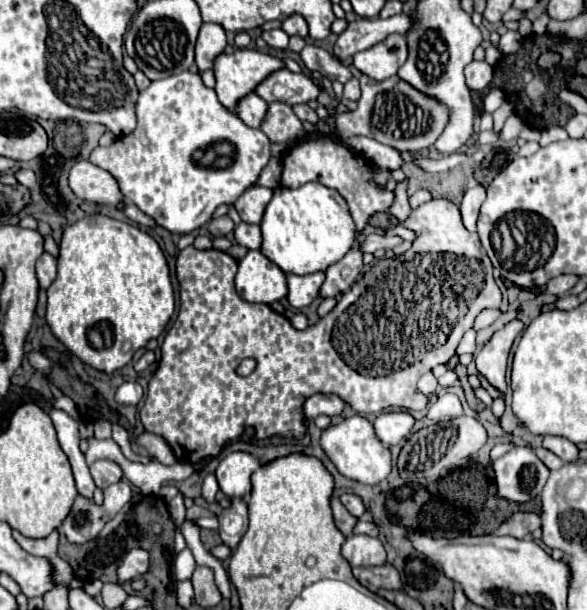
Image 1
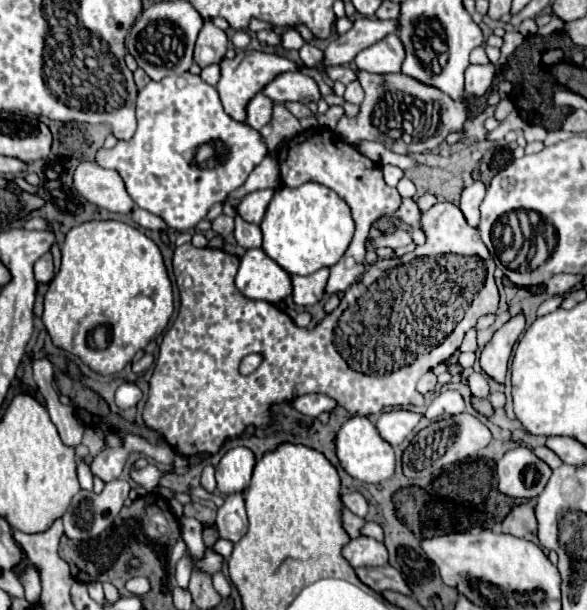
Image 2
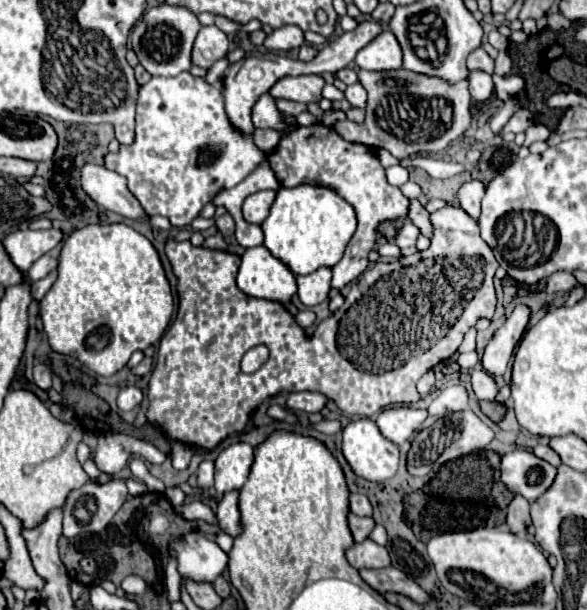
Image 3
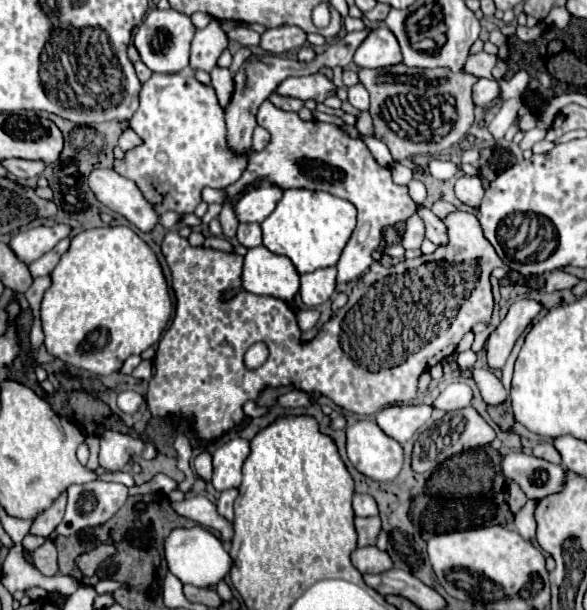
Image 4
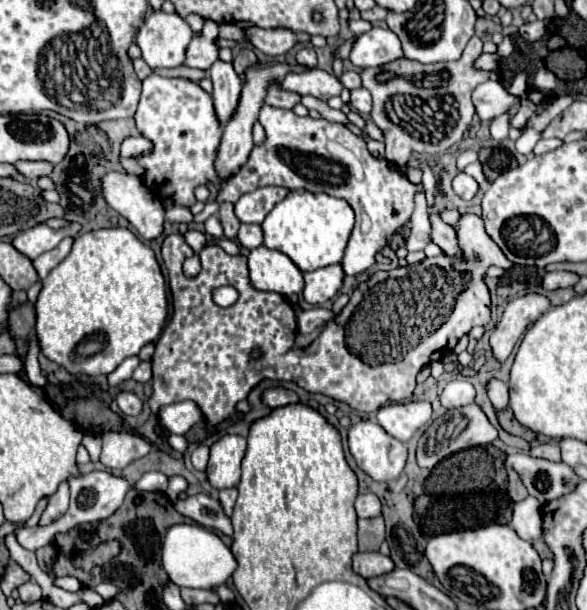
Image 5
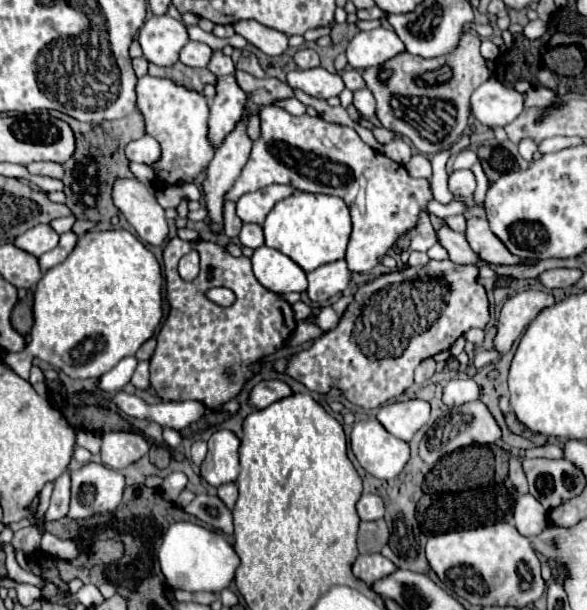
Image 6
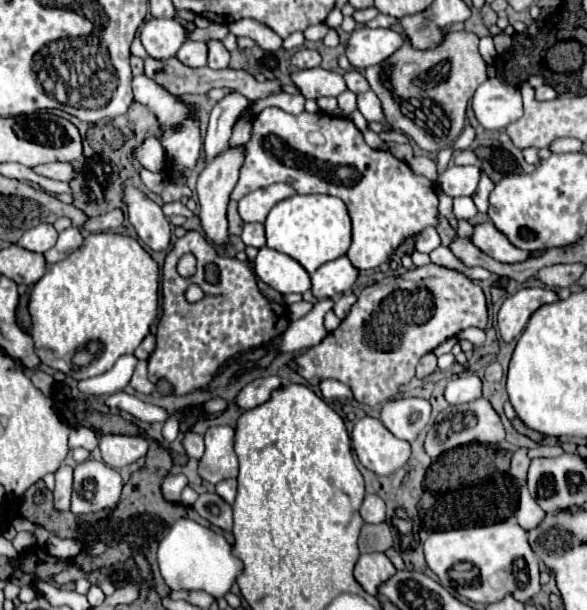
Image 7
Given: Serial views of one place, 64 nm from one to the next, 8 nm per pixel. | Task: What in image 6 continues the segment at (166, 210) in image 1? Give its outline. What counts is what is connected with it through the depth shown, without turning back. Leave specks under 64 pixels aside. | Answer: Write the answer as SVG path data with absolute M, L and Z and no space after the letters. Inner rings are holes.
M146 74L136 82L136 104L146 120L146 132L162 146L162 156L152 166L158 174L158 186L192 182L214 156L214 148L208 142L208 100L198 92L172 84L170 80Z

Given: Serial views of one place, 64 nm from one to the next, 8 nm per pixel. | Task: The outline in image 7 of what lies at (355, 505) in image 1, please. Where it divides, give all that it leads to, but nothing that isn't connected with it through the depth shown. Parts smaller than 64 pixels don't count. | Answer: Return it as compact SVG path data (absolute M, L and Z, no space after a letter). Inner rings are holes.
M366 494L364 504L360 508L360 516L366 524L380 524L384 522L384 512L386 512L386 504L380 496L374 494Z

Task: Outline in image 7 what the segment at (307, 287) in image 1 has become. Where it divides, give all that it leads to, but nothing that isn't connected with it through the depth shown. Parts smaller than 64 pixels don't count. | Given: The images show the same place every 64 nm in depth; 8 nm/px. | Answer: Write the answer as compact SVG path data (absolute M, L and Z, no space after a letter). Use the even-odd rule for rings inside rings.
M340 256L332 262L322 264L312 276L312 292L318 300L334 298L340 292L350 290L358 278L358 268L350 262L348 256Z

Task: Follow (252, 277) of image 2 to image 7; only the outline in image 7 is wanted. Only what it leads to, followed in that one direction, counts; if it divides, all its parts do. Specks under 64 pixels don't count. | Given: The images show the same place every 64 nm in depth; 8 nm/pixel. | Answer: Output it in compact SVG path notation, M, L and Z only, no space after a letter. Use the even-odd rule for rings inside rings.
M264 246L256 256L256 274L282 294L304 294L312 288L310 274L290 256Z

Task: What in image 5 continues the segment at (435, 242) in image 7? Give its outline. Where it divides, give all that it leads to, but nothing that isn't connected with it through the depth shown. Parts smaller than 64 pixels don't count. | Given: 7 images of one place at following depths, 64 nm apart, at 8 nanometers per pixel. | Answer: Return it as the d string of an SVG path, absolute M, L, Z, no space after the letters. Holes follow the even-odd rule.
M420 192L416 196L416 210L410 220L410 236L406 240L406 248L410 252L414 250L424 250L432 242L430 238L430 218L428 218L428 206L426 206L426 196Z

